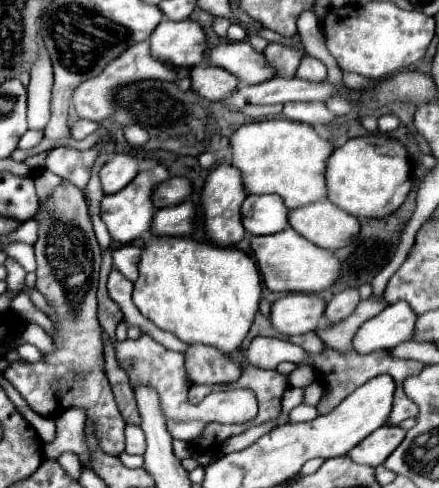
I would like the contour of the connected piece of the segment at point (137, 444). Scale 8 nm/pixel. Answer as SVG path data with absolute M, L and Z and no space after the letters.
M127 424L125 438L127 438L127 448L125 448L127 454L143 454L145 452L145 434L143 434L141 426Z

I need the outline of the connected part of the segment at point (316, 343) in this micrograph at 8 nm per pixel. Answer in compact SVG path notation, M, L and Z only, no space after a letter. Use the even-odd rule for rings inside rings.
M313 332L293 336L293 338L287 338L287 340L291 340L293 344L299 344L307 354L319 354L319 352L323 352L323 346L325 346Z

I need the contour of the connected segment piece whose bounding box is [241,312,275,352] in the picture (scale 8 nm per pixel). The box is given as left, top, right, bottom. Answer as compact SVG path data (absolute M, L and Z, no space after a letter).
M257 312L255 320L253 320L253 326L251 326L251 330L249 330L247 338L245 338L245 340L243 340L243 344L241 344L241 352L245 352L245 350L247 350L247 344L249 344L255 336L269 336L269 332L275 332L275 328L271 328L269 320L267 320L261 312Z

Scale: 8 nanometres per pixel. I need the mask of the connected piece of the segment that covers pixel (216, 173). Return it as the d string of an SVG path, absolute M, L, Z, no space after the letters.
M221 162L217 168L213 168L213 172L205 180L205 188L201 194L205 232L213 244L235 246L245 236L245 228L241 224L241 204L245 198L247 198L247 192L243 188L243 178L239 168L235 168L231 162Z

